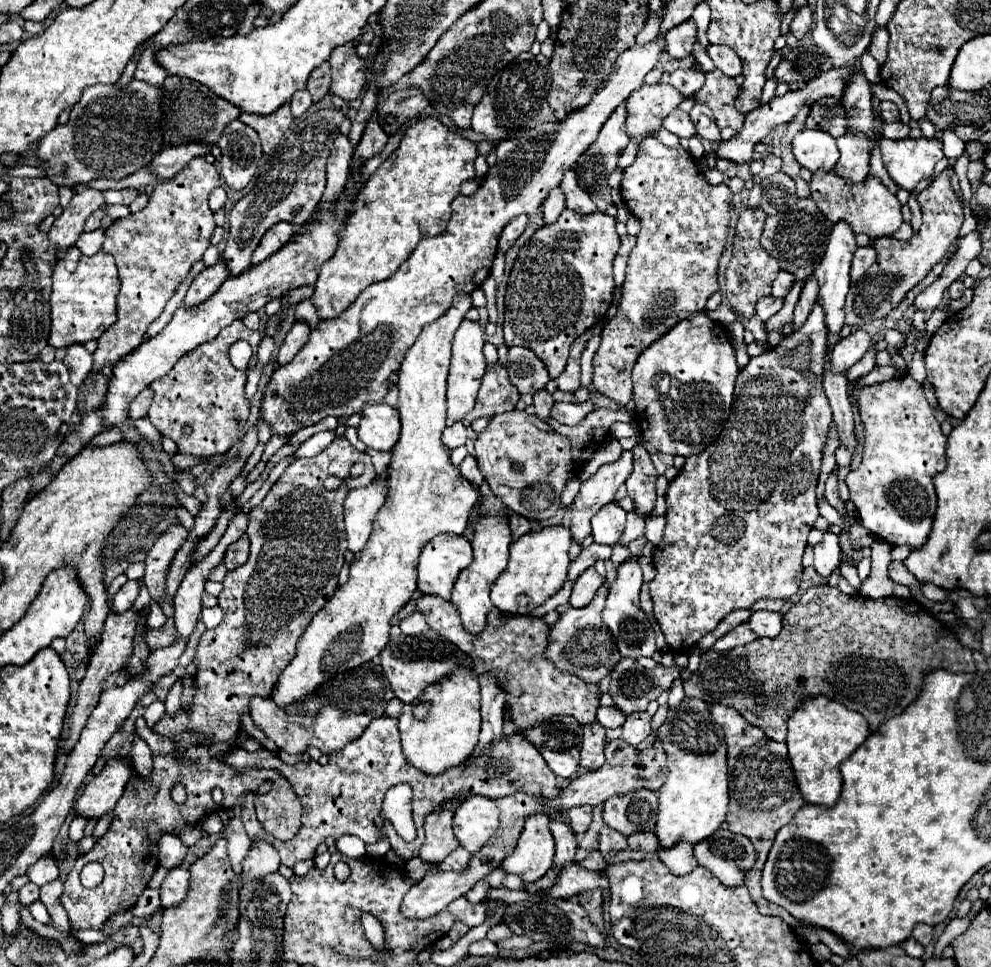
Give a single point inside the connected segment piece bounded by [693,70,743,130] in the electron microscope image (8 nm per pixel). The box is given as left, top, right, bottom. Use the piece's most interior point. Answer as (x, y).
(719, 93)

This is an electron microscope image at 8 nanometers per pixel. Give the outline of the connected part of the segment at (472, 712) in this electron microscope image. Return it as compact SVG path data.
M453 670L453 674L447 674L443 680L427 686L419 696L419 702L429 704L431 710L423 720L417 720L413 716L413 706L403 706L399 716L401 746L409 764L427 774L441 774L449 766L457 766L465 756L471 756L479 742L479 680L471 670Z

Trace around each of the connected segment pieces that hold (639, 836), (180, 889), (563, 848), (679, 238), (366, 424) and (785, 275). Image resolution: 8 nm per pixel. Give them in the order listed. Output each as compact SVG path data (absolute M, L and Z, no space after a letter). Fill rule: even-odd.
M637 832L627 838L631 850L643 850L643 852L655 852L659 848L659 840L655 832Z
M181 866L169 870L169 874L165 876L165 880L161 884L161 904L163 904L163 908L175 906L177 902L181 902L181 898L185 898L187 888L189 888L189 872Z
M551 820L551 834L555 838L555 862L553 862L553 866L565 868L567 864L571 864L575 860L575 850L577 850L575 832L571 830L571 826L567 822Z
M645 138L635 162L623 170L621 196L629 212L639 220L641 230L637 234L637 244L627 260L627 278L617 314L605 324L601 332L601 346L593 358L593 386L601 394L613 398L617 404L625 406L633 396L631 370L639 354L681 320L703 312L705 302L719 290L717 268L727 242L727 224L733 214L733 194L725 184L711 186L701 176L699 164L693 162L693 156L685 148L667 148L655 138Z
M385 402L369 404L361 412L359 440L373 450L393 450L399 438L399 412Z
M779 272L779 278L773 282L773 296L777 296L777 298L785 298L787 294L789 294L789 290L793 288L793 284L795 284L795 278L793 278L793 274L789 274L789 272Z

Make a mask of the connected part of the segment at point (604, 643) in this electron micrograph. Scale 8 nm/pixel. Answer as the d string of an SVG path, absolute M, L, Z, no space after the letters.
M601 586L585 608L569 608L557 624L553 624L553 634L549 636L549 660L569 674L577 674L581 680L589 684L599 684L603 676L621 660L621 654L617 650L615 640L609 634L609 628L601 620L601 612L605 608L607 600L607 586Z

